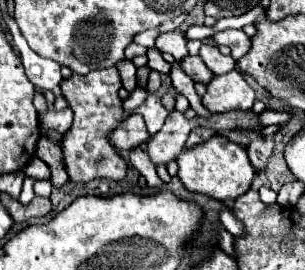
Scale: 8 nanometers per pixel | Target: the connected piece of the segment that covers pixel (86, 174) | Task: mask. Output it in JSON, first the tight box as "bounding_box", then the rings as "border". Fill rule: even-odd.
{"bounding_box":[60,68,128,184],"border":[[[116,68],[92,70],[86,76],[72,74],[60,82],[62,96],[66,98],[70,110],[74,112],[72,126],[62,136],[62,156],[64,170],[72,184],[82,184],[90,180],[124,180],[128,172],[128,162],[122,158],[118,148],[110,142],[112,130],[122,122],[124,108],[118,96],[122,82]]]}

